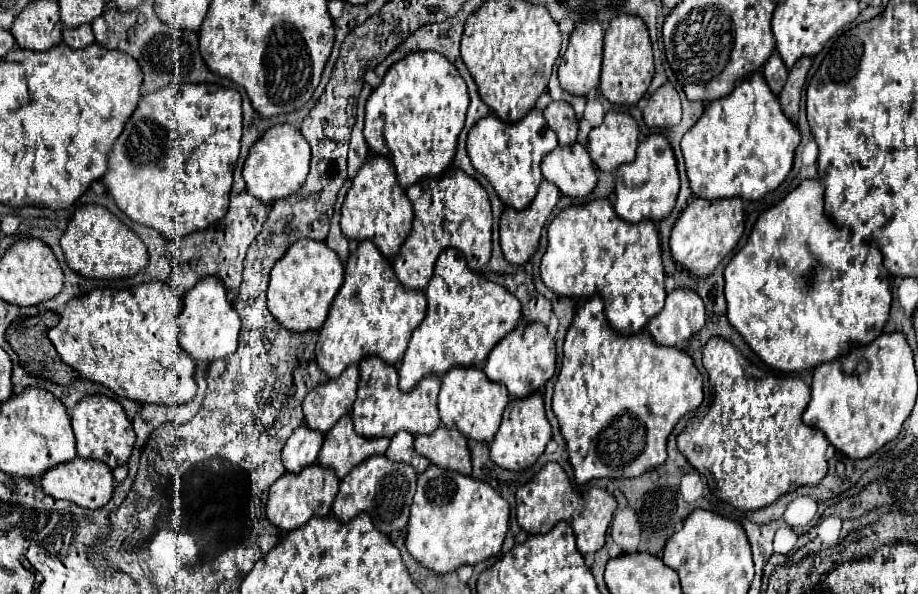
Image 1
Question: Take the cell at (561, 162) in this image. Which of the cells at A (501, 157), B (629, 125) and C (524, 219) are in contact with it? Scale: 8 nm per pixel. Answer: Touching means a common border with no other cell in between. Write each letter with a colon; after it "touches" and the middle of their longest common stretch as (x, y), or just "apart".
A: touches (542, 160)
B: touches (591, 158)
C: touches (554, 185)

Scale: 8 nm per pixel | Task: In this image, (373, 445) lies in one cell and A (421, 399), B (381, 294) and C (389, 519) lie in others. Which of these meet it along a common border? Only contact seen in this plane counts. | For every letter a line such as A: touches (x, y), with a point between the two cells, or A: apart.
A: touches (364, 436)
B: apart
C: touches (360, 463)

